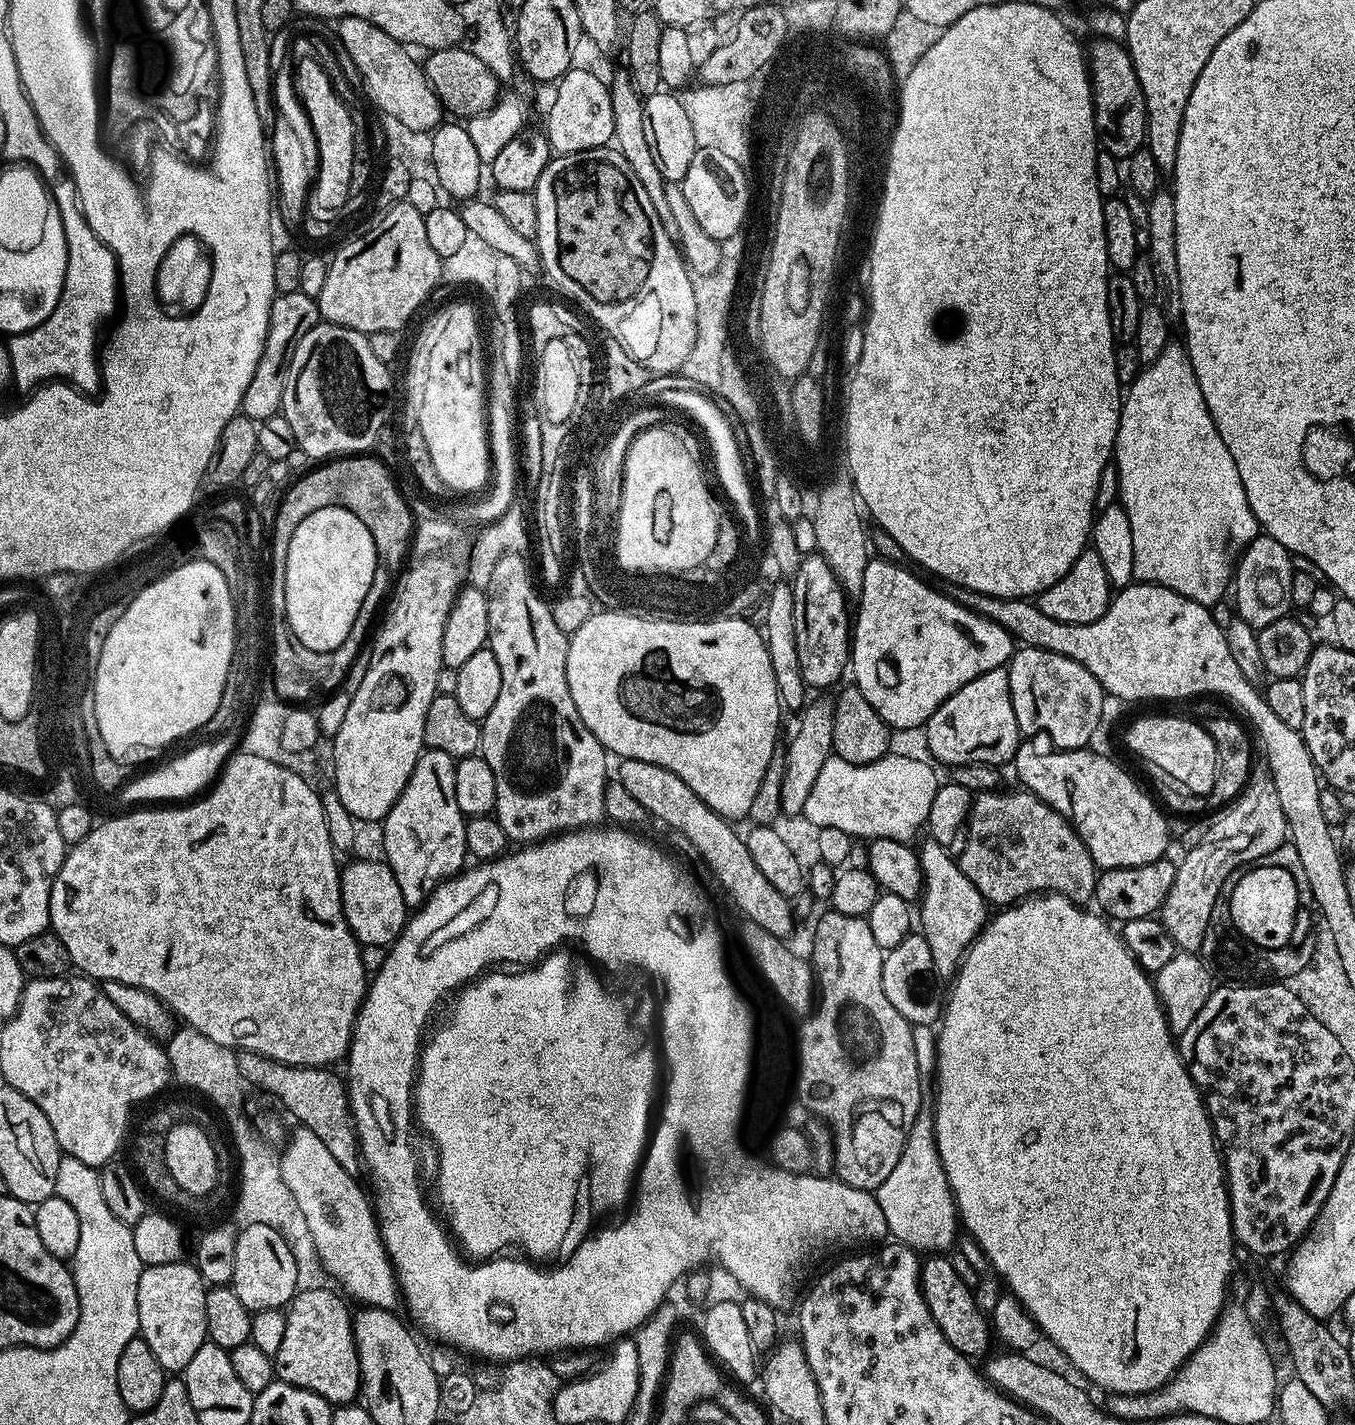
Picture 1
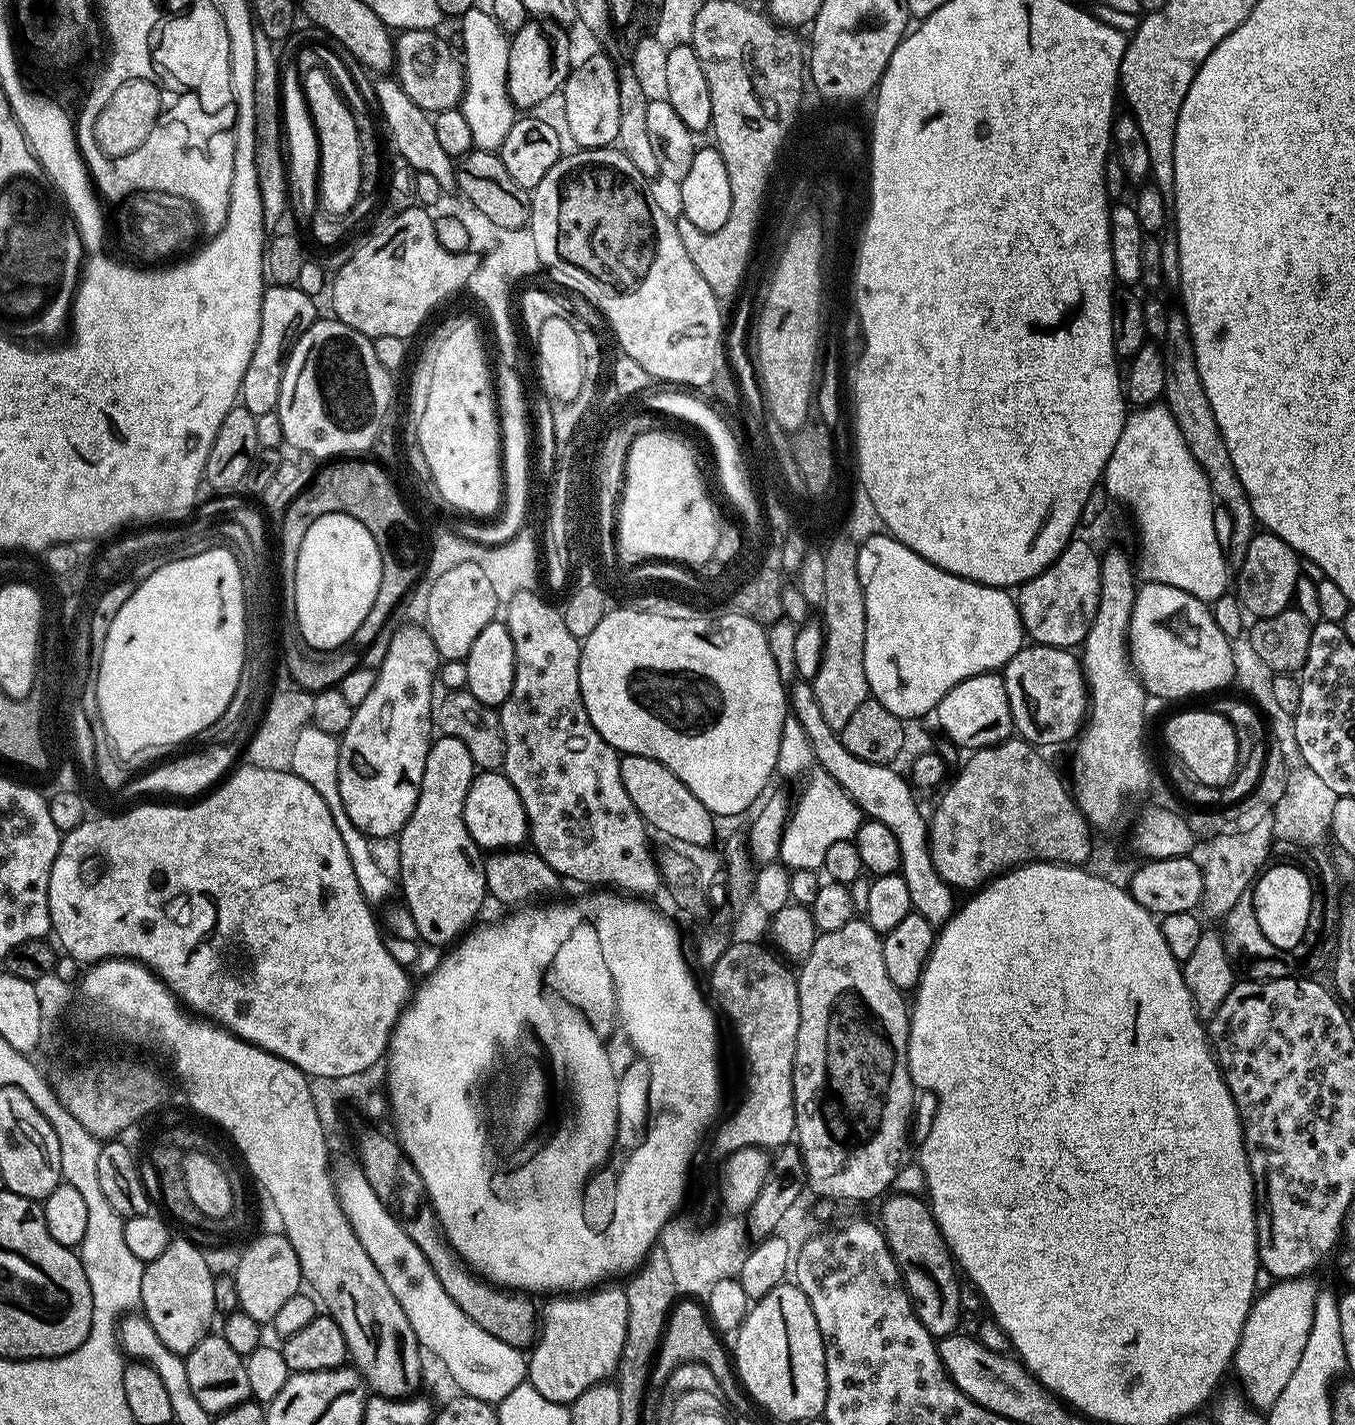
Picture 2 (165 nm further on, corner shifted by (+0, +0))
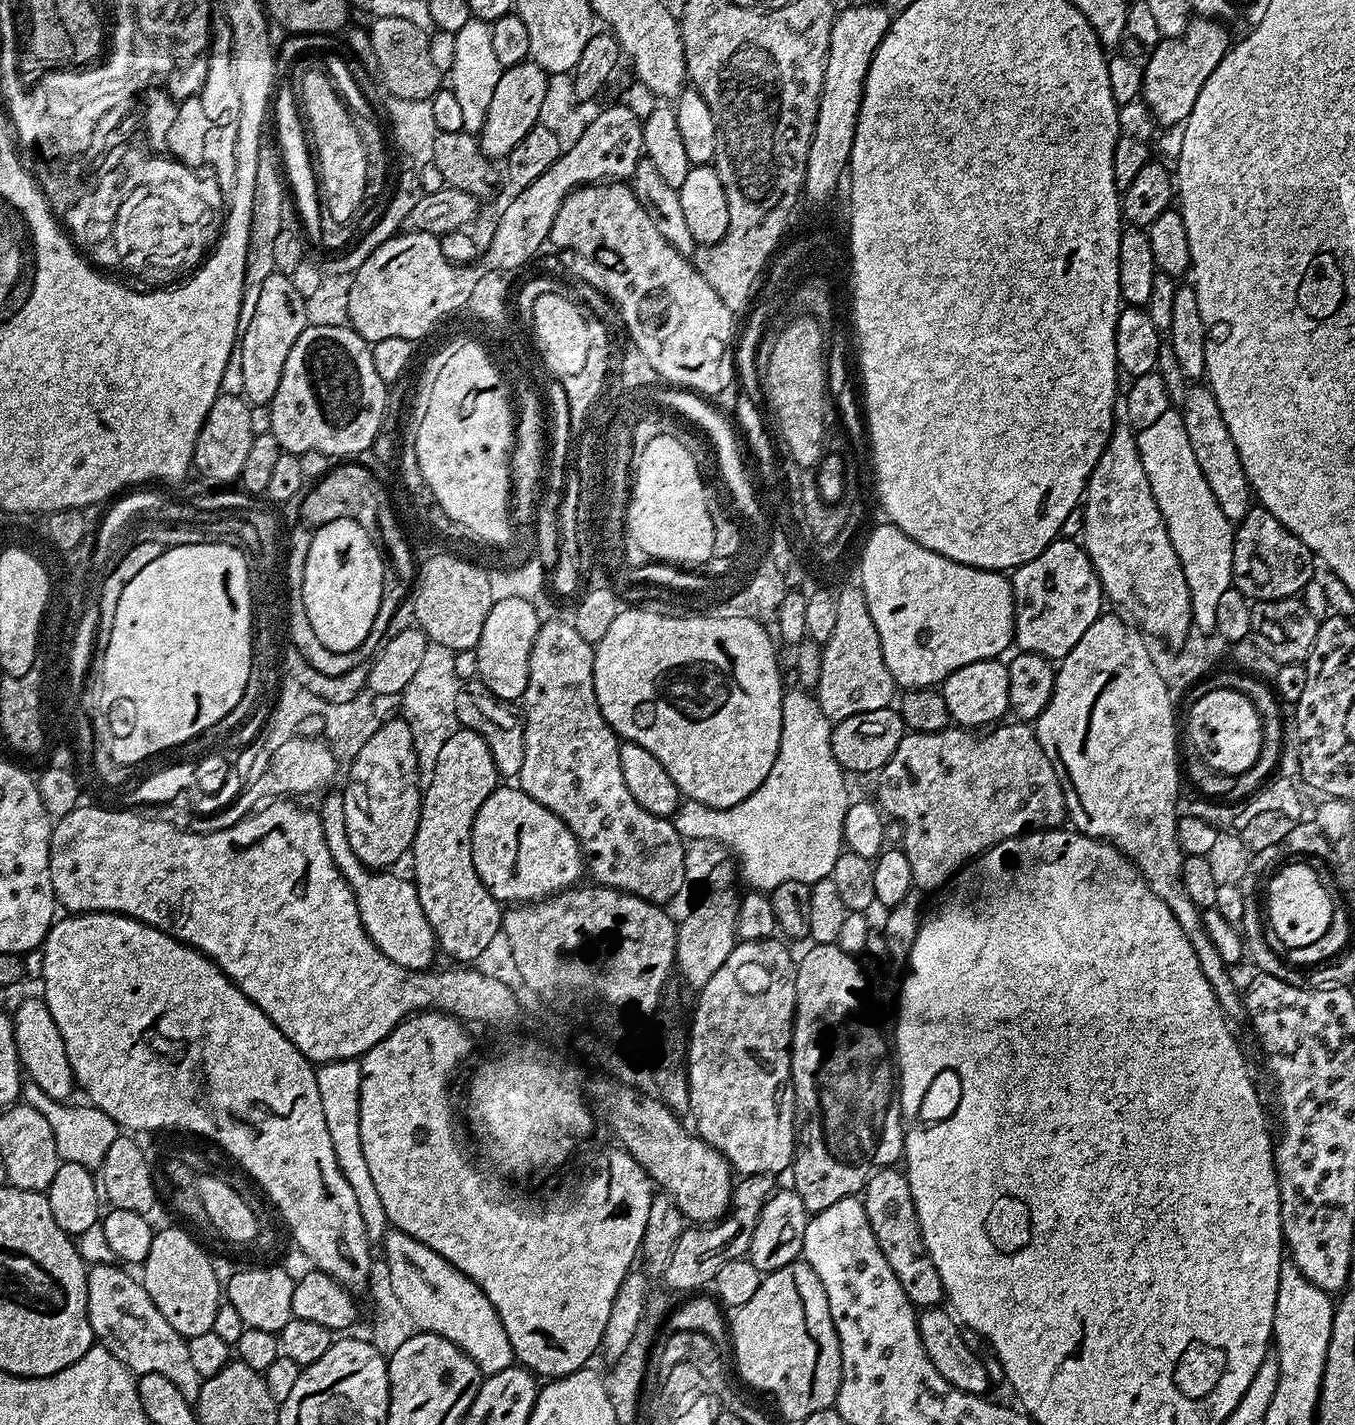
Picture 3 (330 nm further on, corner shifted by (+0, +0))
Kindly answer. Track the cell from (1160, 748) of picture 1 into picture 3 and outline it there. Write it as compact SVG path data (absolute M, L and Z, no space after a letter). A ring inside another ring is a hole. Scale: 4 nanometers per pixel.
M1212 688L1205 696L1198 697L1188 712L1188 740L1192 743L1191 751L1205 760L1215 772L1237 777L1250 770L1250 766L1254 766L1254 758L1258 758L1258 750L1262 746L1262 722L1251 698L1229 688Z

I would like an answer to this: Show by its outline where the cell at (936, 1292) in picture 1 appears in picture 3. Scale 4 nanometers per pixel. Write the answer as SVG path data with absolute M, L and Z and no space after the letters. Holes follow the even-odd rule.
M896 1166L878 1168L866 1182L862 1193L866 1218L870 1218L870 1230L874 1230L874 1238L878 1238L878 1246L886 1254L886 1262L890 1262L894 1278L906 1290L906 1298L917 1309L934 1308L945 1299L942 1278L938 1278L938 1270L924 1245L908 1177L898 1169Z

